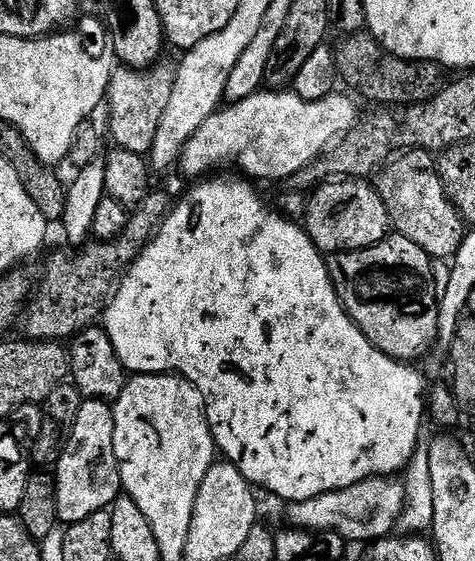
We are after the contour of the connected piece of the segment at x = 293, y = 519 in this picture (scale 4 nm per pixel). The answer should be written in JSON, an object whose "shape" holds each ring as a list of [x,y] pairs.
{"shape":[[[375,477],[356,485],[337,487],[335,491],[311,499],[301,499],[298,503],[290,503],[286,519],[291,528],[300,531],[335,531],[351,544],[370,545],[387,538],[397,528],[405,504],[406,485],[401,478]]]}

